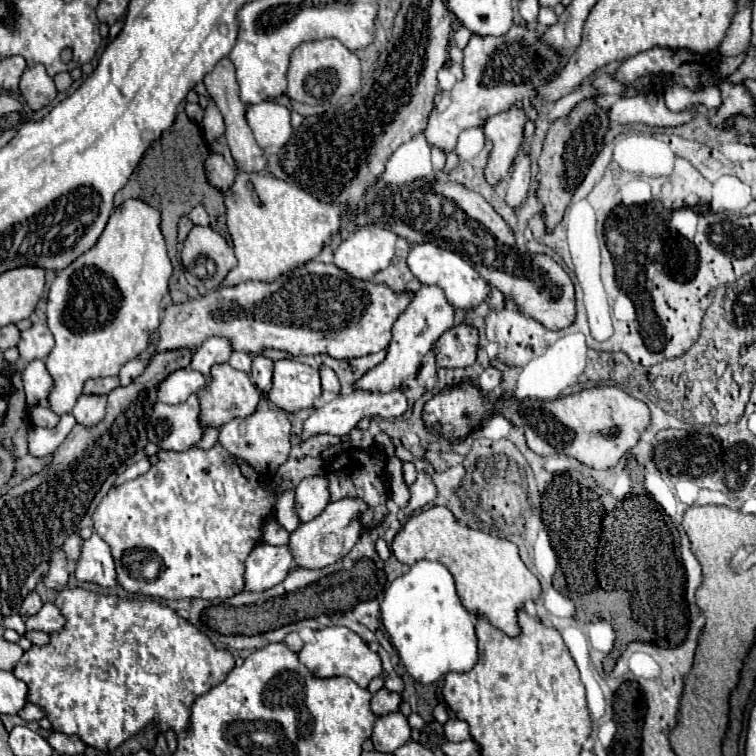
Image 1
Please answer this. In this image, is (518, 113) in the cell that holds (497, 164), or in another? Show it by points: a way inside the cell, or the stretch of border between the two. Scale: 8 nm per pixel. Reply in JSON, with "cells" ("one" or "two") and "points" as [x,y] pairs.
{"cells":"one","points":[[510,138]]}

